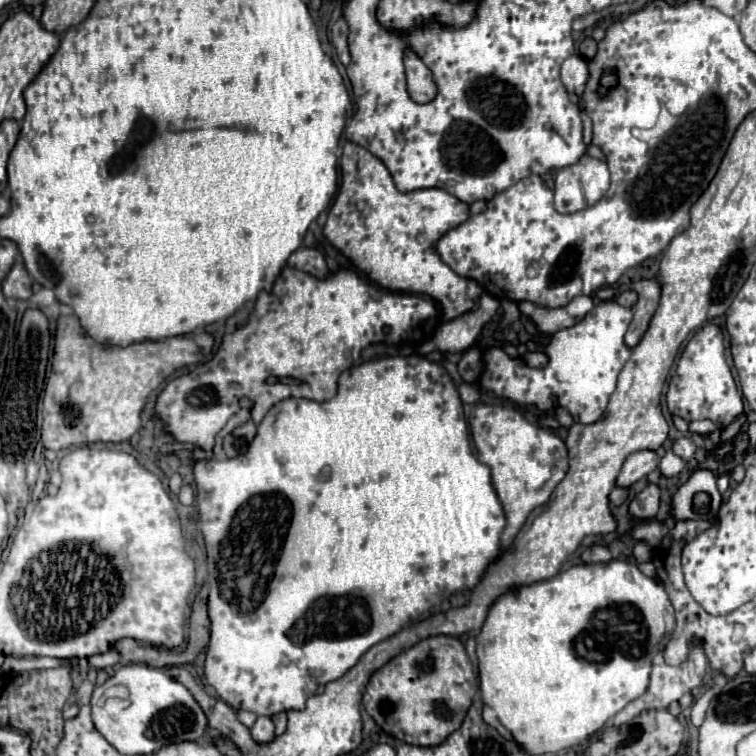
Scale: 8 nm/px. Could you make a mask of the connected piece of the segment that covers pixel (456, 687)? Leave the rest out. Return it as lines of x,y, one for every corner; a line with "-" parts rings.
430,636
376,670
366,686
362,704
386,734
412,746
438,746
460,728
476,684
464,644
452,636

